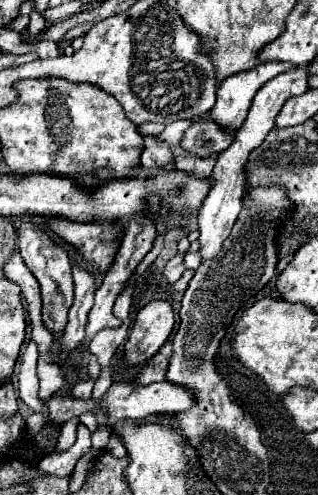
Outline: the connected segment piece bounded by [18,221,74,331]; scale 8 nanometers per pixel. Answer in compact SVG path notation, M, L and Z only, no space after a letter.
M28 221L18 227L18 251L26 263L26 267L34 273L40 283L42 295L42 319L48 331L64 331L68 321L68 309L74 301L74 283L72 283L72 269L68 253L60 243L56 243L48 233Z

